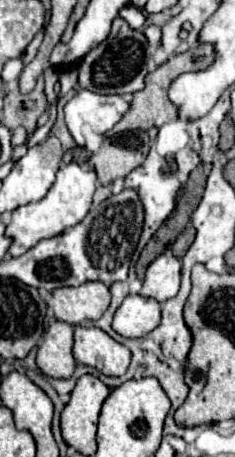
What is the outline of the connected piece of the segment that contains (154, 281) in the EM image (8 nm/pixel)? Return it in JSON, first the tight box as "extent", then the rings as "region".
{"extent":[139,250,181,302],"region":[[[165,250],[159,258],[149,264],[139,294],[165,302],[179,292],[179,278],[181,262],[171,254],[171,250]]]}

